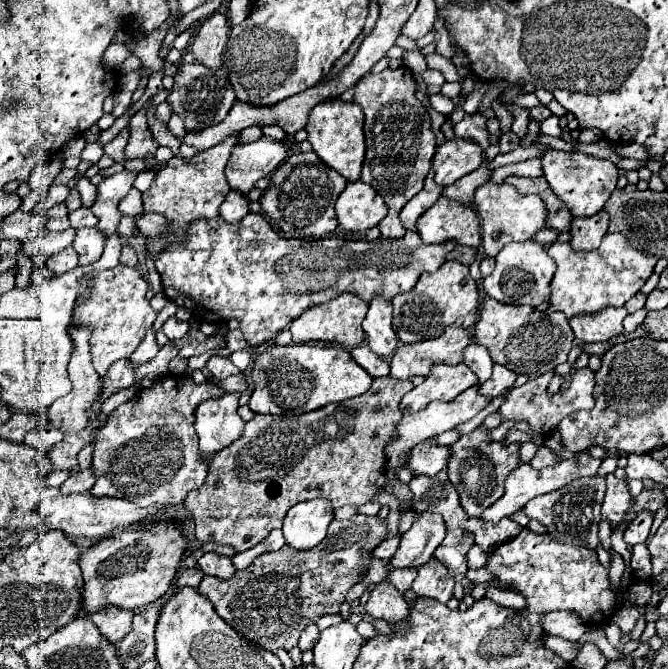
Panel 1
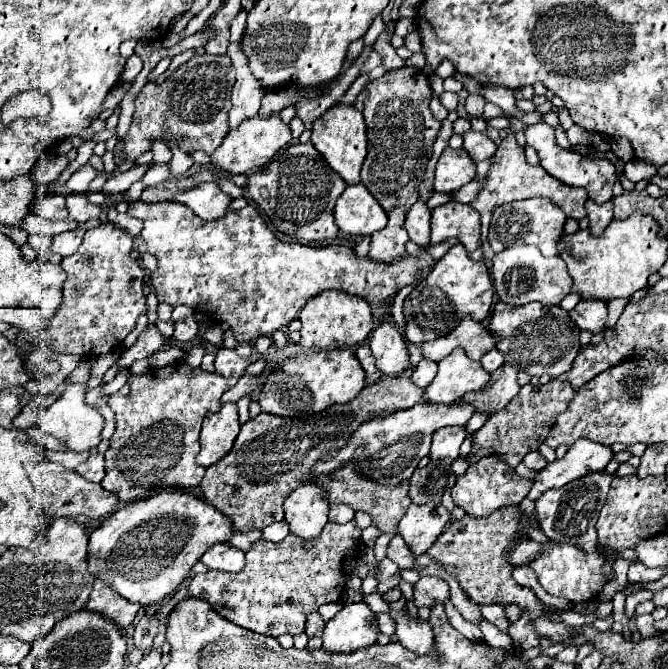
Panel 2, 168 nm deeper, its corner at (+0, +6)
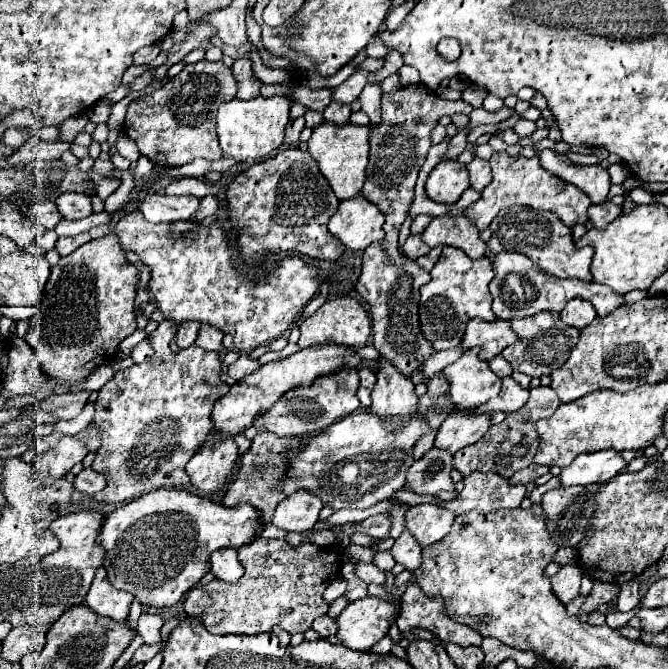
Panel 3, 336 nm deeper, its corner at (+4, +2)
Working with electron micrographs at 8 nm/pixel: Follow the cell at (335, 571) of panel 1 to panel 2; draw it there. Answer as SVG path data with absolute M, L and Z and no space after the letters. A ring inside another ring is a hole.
M355 521L345 525L327 523L319 537L315 539L299 539L297 535L289 535L281 543L273 543L267 539L257 539L249 551L245 553L245 567L241 573L223 573L223 571L207 571L203 575L195 575L189 583L189 595L209 601L209 605L227 621L245 627L249 631L279 637L283 633L297 635L305 631L305 617L317 611L323 603L339 601L345 591L345 583L351 575L351 565L361 555L361 529L357 529Z

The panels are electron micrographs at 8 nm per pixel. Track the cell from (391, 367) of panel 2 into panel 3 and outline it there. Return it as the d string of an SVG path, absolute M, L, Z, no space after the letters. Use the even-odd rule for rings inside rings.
M383 355L379 357L379 367L375 371L377 383L371 391L371 413L379 417L393 417L393 415L415 415L415 389L413 381L403 375L389 359Z

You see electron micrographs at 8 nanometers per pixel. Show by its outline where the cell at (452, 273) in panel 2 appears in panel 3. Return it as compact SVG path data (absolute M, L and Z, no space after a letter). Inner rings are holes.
M443 247L437 265L431 269L431 281L421 287L421 301L419 301L421 333L435 351L457 347L469 319L473 317L479 317L483 321L495 319L495 313L491 311L491 293L487 287L491 279L493 279L493 267L487 257L471 259L461 249Z

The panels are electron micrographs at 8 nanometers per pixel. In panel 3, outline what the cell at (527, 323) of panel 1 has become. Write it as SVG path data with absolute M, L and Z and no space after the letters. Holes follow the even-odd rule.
M543 311L531 317L523 317L523 319L511 319L509 323L517 335L517 341L505 347L501 355L509 361L509 365L515 371L521 371L529 377L551 375L555 369L559 369L567 361L571 349L577 345L577 339L579 339L579 329L567 327L555 311Z

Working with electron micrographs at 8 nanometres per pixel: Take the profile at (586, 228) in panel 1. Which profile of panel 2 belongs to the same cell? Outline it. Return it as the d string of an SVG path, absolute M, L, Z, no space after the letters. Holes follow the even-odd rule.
M589 199L589 201L585 203L585 209L587 209L587 217L589 217L589 221L591 221L591 225L589 225L591 235L599 237L599 235L607 229L607 225L613 221L611 201L599 205L599 203L595 203L595 201Z

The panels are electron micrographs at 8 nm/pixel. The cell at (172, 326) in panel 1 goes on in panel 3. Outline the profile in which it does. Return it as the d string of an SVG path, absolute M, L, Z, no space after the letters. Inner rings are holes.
M183 321L183 323L179 325L177 337L175 337L177 345L179 345L181 349L187 349L187 347L191 347L191 345L195 343L197 331L199 331L199 323L195 323L195 321Z

